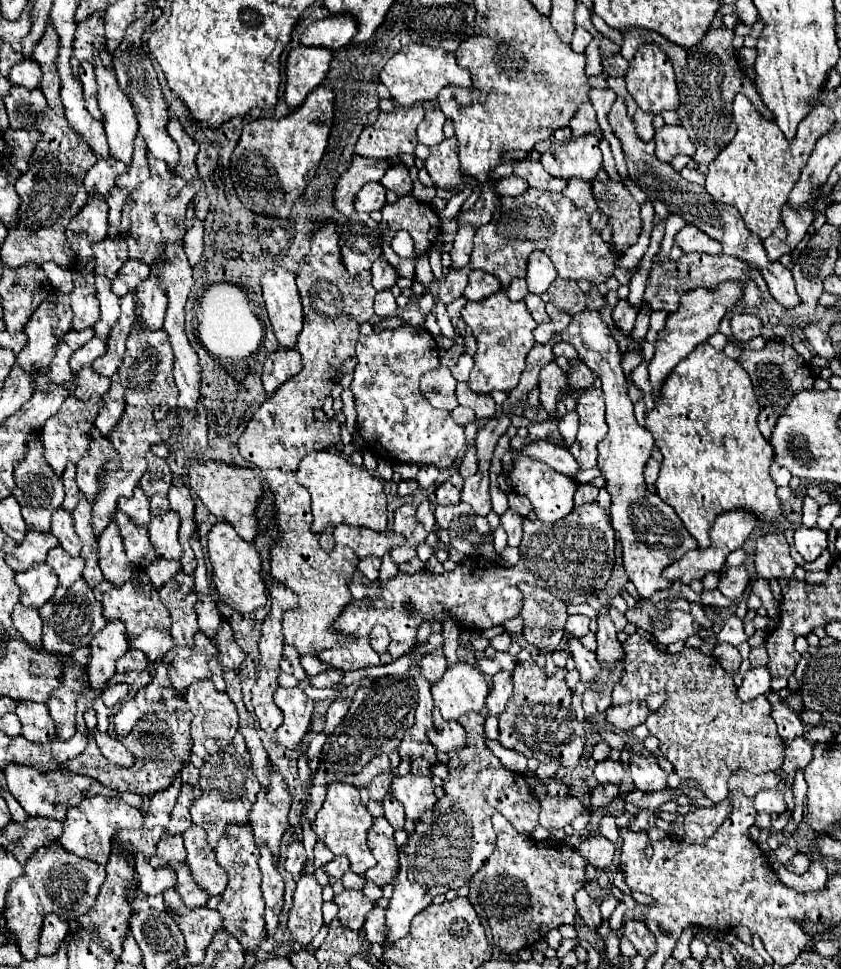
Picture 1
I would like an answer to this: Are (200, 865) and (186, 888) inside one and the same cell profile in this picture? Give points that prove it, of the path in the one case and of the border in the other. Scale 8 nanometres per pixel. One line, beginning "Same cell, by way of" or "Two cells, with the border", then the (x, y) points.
Two cells, with the border (185, 863), (189, 865), (191, 876), (194, 878), (194, 881), (201, 887), (201, 890), (204, 890), (210, 897)

